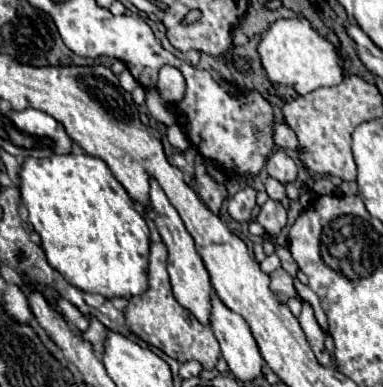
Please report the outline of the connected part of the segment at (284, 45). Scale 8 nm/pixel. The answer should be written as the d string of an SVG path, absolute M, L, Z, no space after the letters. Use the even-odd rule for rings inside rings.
M280 18L270 30L264 32L262 42L258 44L262 68L268 74L270 82L292 86L300 96L320 88L320 86L336 86L344 76L344 58L340 50L320 36L306 18Z

